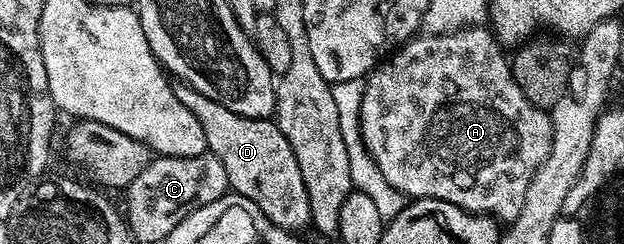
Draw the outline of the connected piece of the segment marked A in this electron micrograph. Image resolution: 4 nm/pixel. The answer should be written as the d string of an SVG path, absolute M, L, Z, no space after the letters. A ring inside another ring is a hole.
M480 25L462 27L459 31L450 31L444 35L423 33L408 39L398 50L388 54L366 76L363 100L359 106L359 135L377 169L385 173L385 181L389 181L391 188L399 191L404 197L449 201L463 211L470 211L476 215L489 215L509 225L515 220L517 213L521 213L521 205L525 205L525 189L529 189L529 181L533 181L535 171L543 164L551 148L551 116L544 108L533 105L529 97L525 97L521 85L517 85L513 77L505 48L495 39L494 31Z

